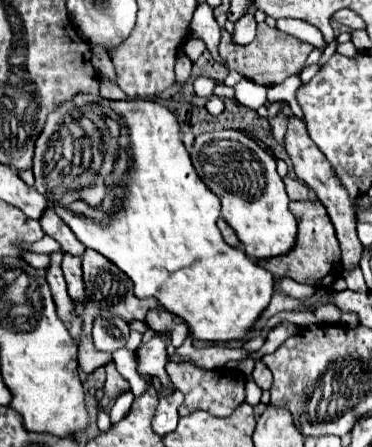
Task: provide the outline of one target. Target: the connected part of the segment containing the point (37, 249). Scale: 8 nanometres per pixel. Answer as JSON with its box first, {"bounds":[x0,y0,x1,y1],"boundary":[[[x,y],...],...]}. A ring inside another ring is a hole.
{"bounds":[21,235,62,254],"boundary":[[[45,235],[40,241],[32,244],[23,243],[21,247],[27,249],[27,251],[41,254],[50,254],[62,250],[60,244],[48,235]]]}

